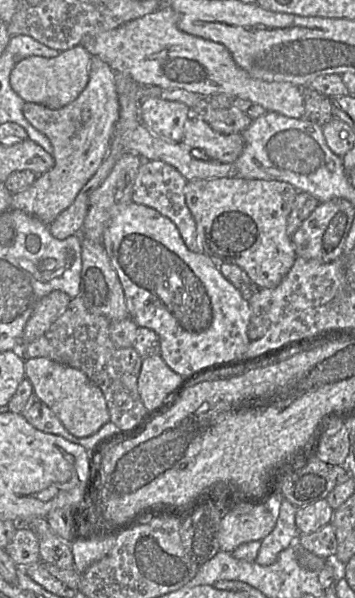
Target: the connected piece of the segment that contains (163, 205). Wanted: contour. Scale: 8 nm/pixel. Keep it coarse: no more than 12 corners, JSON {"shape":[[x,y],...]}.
{"shape":[[144,160],[132,201],[178,228],[187,248],[202,252],[186,204],[185,177],[161,160]]}

